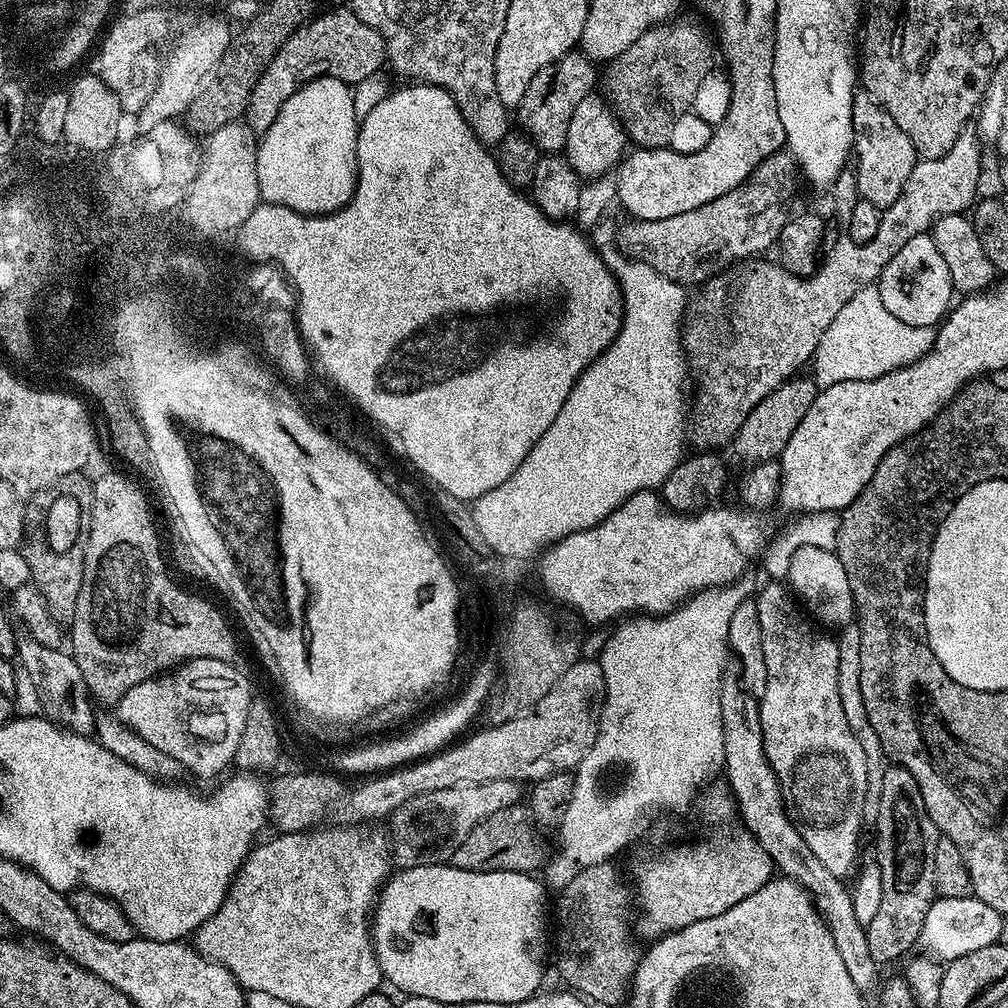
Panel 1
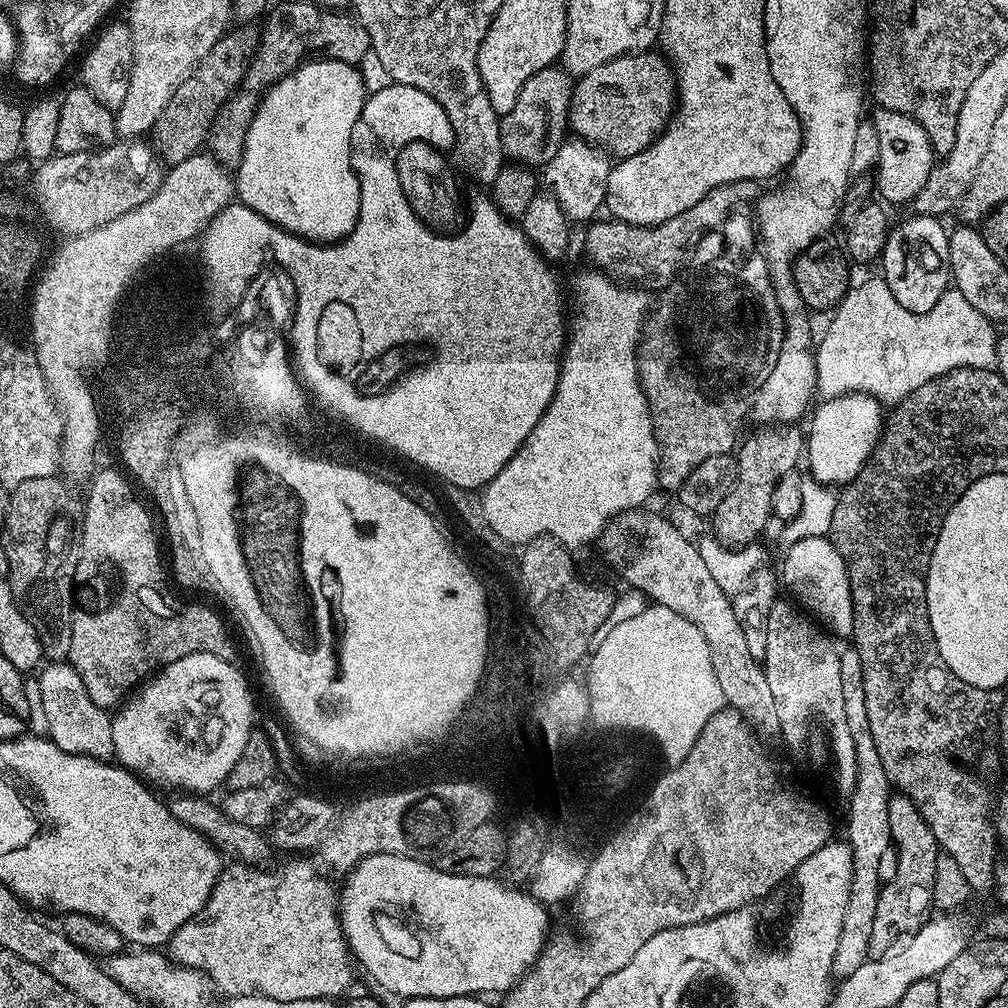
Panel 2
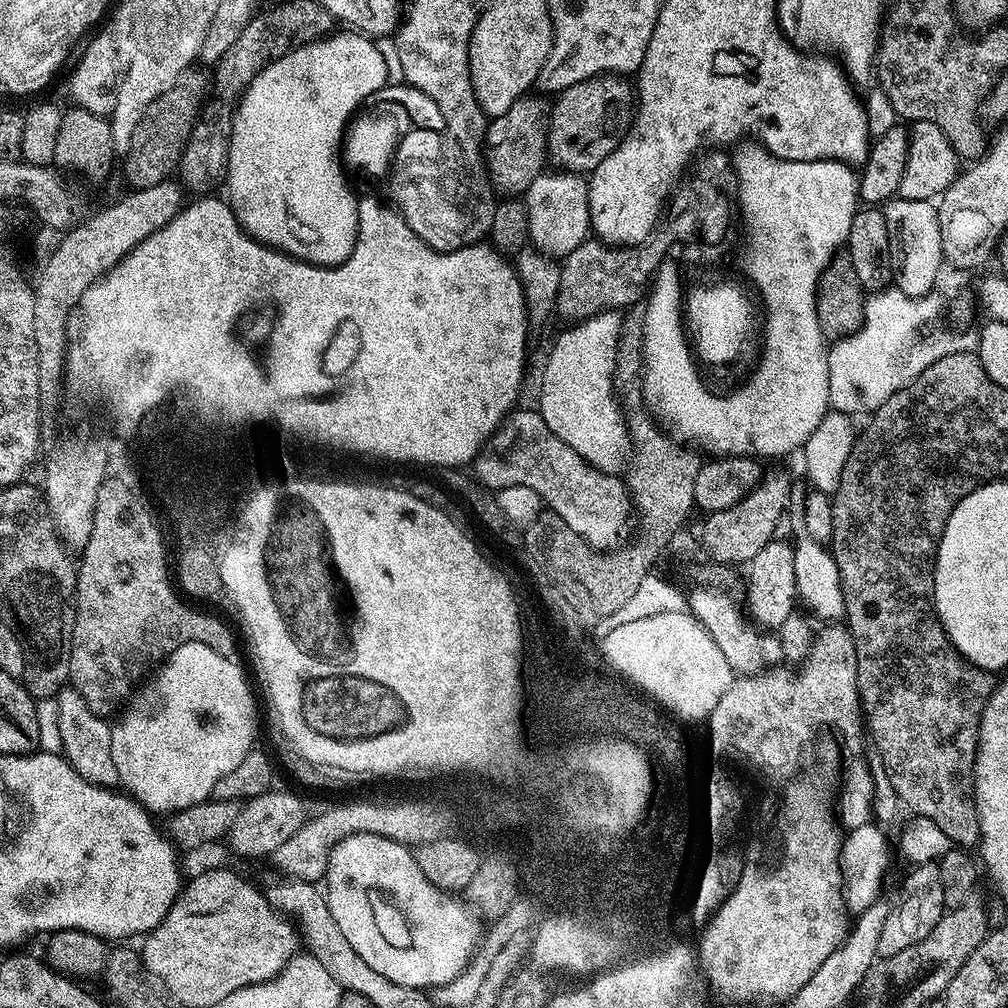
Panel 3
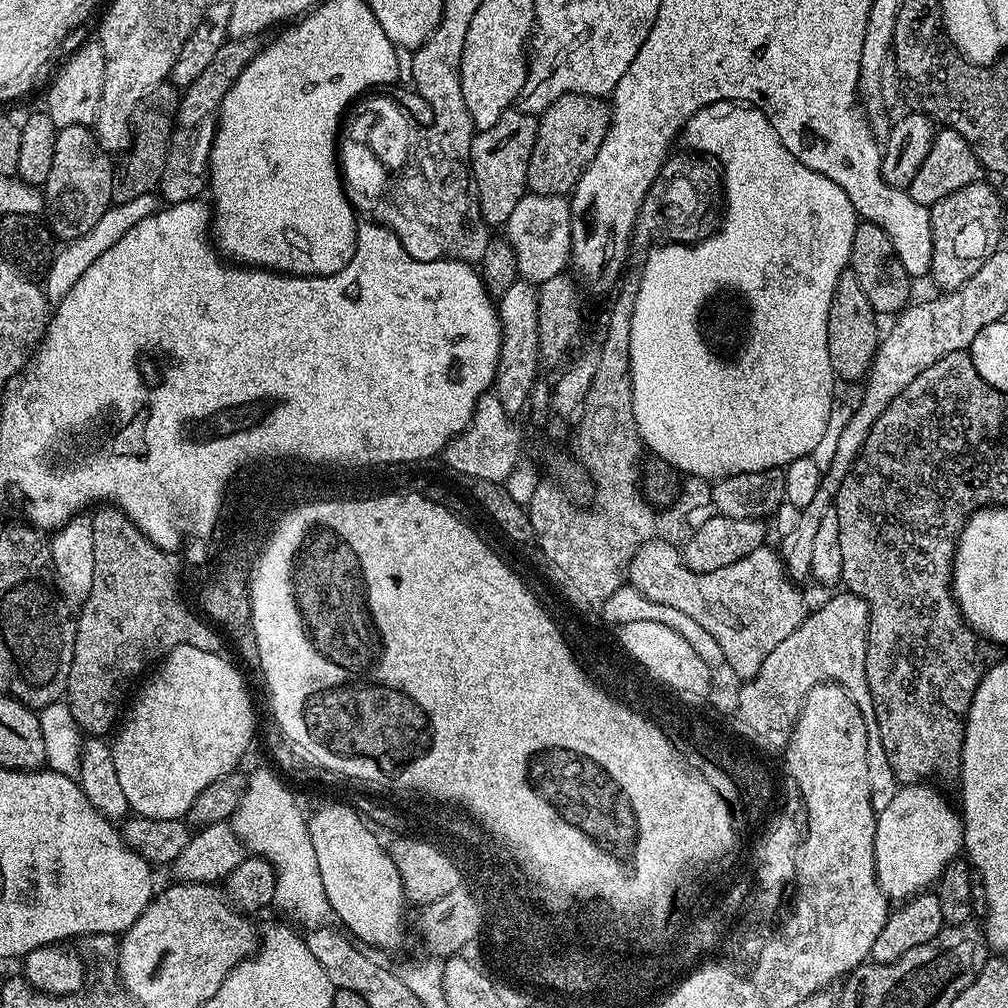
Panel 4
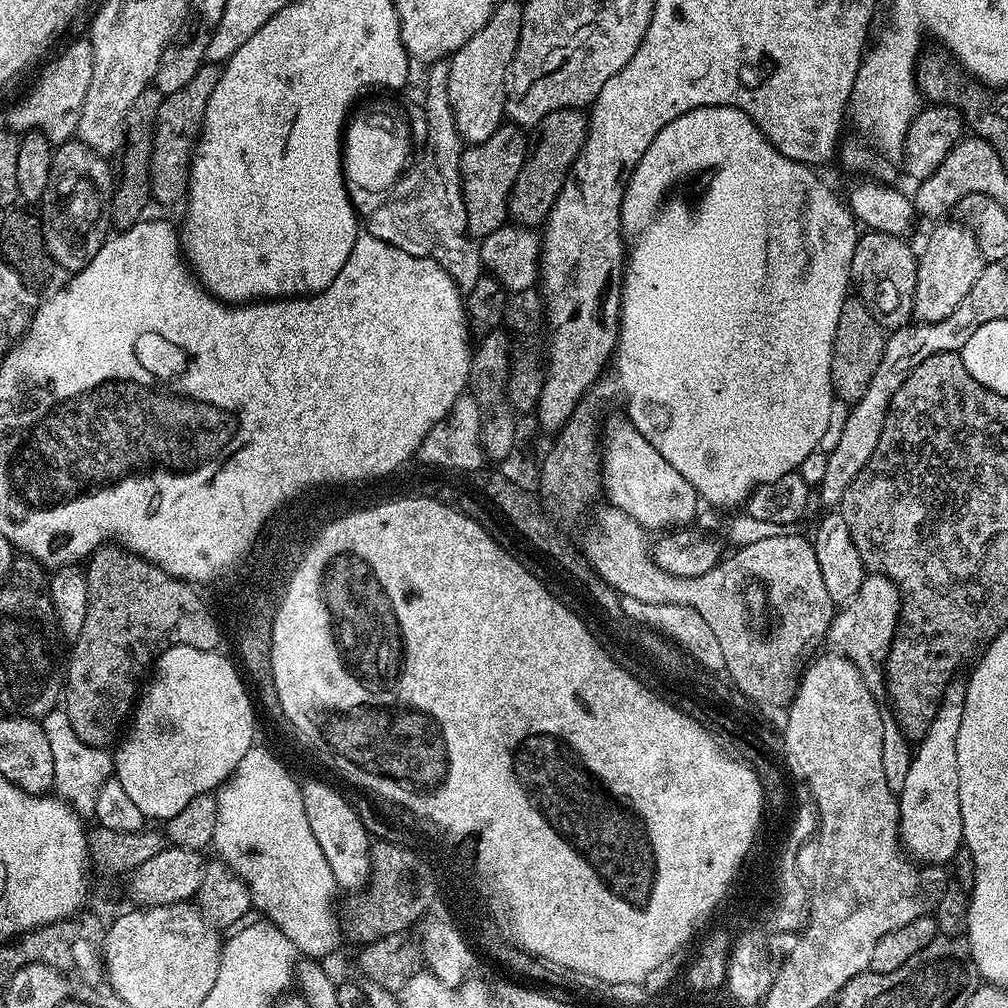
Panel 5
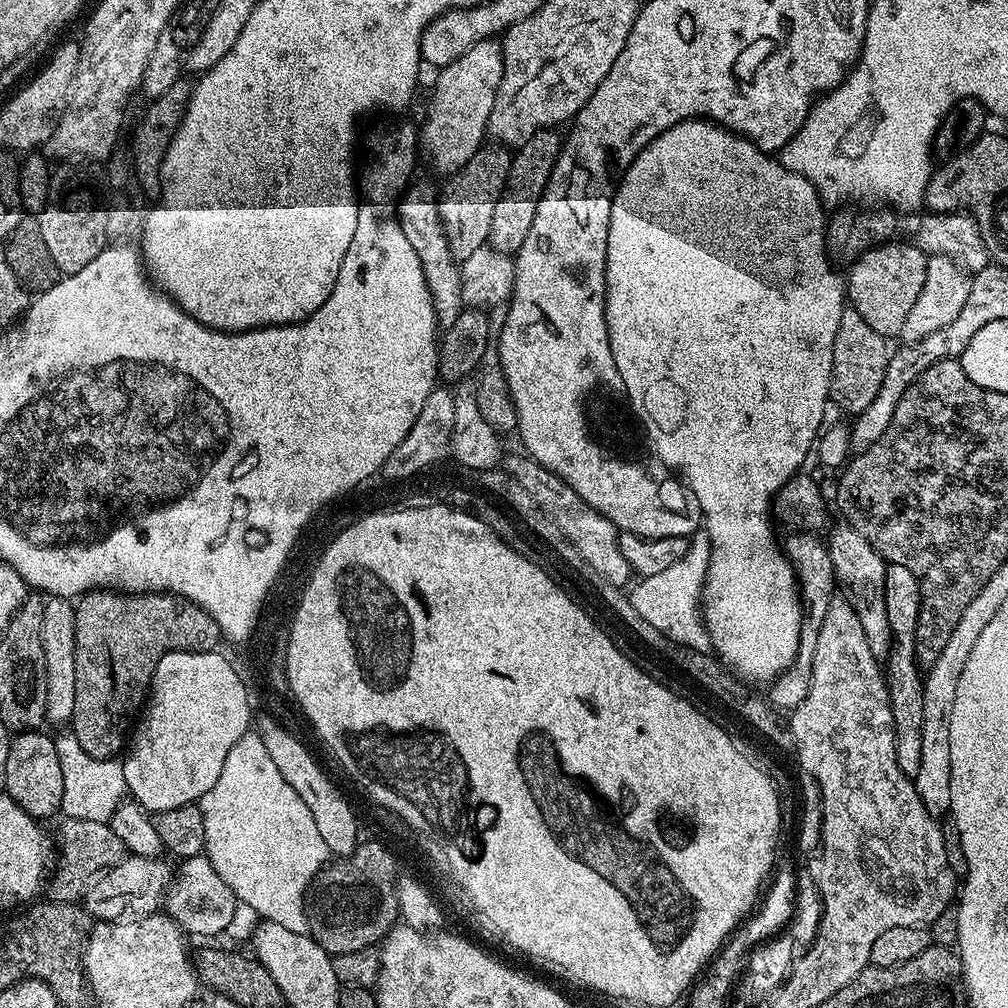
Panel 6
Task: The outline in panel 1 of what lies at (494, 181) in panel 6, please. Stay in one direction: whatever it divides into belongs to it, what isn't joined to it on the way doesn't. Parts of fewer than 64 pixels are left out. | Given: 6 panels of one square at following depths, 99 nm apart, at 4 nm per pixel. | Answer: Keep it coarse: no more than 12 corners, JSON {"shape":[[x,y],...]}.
{"shape":[[567,52],[534,74],[514,109],[544,154],[563,153],[570,117],[598,84]]}

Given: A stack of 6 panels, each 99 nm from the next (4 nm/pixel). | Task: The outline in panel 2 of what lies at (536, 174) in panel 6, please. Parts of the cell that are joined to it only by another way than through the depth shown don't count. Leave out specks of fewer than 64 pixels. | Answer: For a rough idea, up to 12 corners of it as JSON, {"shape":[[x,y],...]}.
{"shape":[[656,50],[575,81],[568,127],[623,158],[668,127],[678,89]]}

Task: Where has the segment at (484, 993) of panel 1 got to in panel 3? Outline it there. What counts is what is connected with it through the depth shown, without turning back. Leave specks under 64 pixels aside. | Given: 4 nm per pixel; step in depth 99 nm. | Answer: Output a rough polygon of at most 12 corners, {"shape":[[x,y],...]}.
{"shape":[[343,837],[330,914],[370,970],[435,990],[481,917],[409,845]]}

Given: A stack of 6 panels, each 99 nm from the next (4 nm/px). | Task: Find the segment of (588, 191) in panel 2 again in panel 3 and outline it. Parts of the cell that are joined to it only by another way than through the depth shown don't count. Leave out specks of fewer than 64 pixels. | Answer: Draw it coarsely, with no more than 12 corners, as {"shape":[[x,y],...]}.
{"shape":[[545,170],[522,199],[528,239],[563,258],[589,239],[588,181]]}

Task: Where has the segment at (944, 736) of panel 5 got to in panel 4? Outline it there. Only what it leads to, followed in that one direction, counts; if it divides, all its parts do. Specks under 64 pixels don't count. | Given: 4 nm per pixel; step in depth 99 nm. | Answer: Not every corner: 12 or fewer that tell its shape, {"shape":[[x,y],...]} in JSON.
{"shape":[[931,783],[878,813],[876,881],[902,902],[964,846],[961,813]]}

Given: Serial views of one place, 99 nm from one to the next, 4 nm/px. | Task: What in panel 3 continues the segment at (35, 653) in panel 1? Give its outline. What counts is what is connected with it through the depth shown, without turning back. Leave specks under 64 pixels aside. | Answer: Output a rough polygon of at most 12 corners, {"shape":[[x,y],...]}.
{"shape":[[65,686],[54,699],[62,755],[86,782],[120,783],[112,724]]}

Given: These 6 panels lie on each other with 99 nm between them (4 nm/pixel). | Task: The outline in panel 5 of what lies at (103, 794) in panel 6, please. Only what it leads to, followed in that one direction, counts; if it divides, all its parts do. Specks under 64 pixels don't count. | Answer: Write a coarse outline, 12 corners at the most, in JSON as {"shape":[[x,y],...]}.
{"shape":[[67,712],[41,719],[53,791],[82,818],[114,770],[107,749],[74,733]]}

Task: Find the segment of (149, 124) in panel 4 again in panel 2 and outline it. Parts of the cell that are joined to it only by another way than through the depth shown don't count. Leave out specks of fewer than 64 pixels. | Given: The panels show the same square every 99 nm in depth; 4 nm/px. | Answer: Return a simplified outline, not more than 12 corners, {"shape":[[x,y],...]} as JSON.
{"shape":[[236,26],[166,102],[150,133],[165,165],[207,145],[261,29]]}

